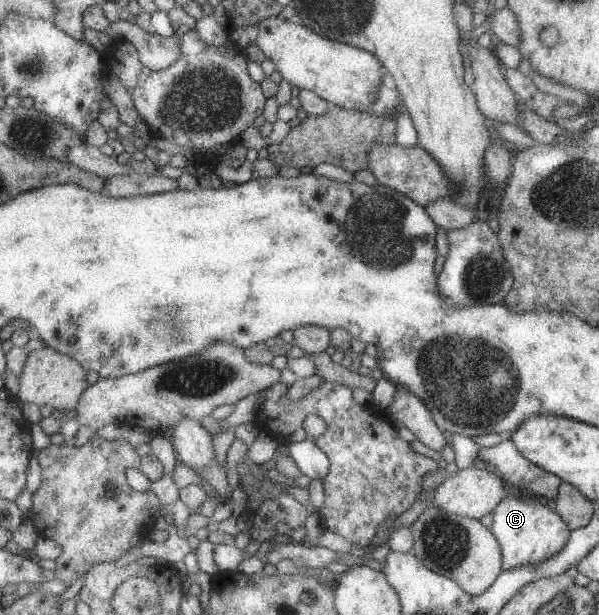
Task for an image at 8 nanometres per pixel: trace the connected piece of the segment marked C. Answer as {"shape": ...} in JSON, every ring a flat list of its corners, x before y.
{"shape":[[507,494,491,512,493,521,490,532,498,541,501,550,502,571,512,570,516,566,534,566,562,550,569,528,556,511,550,510,544,502,532,496]]}

